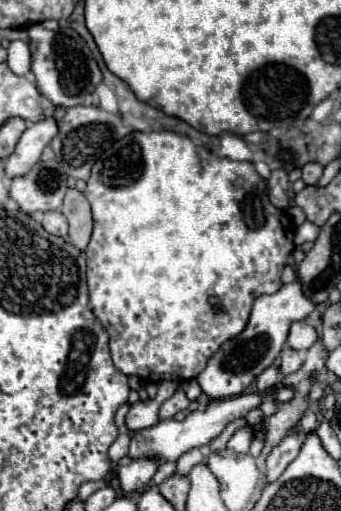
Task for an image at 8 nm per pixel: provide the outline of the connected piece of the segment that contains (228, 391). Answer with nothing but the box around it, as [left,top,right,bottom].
[196,280,314,400]

